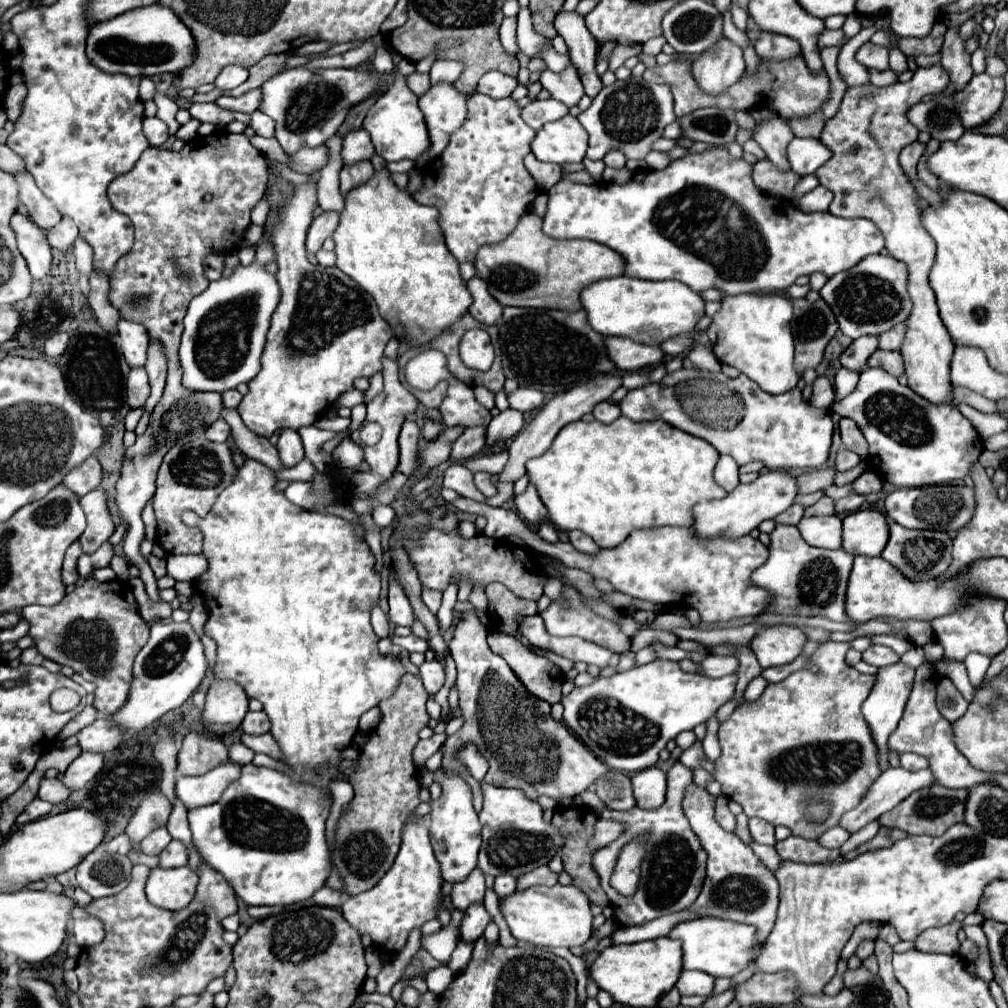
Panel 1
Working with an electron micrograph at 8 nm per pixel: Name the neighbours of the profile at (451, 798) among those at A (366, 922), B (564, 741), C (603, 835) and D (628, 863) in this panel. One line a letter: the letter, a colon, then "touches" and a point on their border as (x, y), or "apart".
A: touches (431, 843)
B: touches (444, 772)
C: apart
D: apart

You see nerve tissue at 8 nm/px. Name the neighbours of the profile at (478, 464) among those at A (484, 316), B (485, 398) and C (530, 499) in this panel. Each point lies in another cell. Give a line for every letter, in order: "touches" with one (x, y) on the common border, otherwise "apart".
A: apart
B: apart
C: apart

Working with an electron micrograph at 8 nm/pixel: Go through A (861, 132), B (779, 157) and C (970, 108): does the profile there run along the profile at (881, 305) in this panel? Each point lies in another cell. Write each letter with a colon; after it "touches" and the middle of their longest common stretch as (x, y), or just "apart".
A: touches (906, 284)
B: apart
C: apart

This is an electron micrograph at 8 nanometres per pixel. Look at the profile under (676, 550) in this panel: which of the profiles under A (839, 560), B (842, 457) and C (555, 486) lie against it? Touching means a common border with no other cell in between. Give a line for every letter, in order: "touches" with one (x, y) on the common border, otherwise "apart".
A: touches (760, 586)
B: apart
C: touches (646, 528)

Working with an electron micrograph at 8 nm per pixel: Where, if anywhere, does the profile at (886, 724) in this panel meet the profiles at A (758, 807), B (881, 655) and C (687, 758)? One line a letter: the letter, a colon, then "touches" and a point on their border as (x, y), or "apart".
A: touches (869, 725)
B: touches (888, 665)
C: apart

